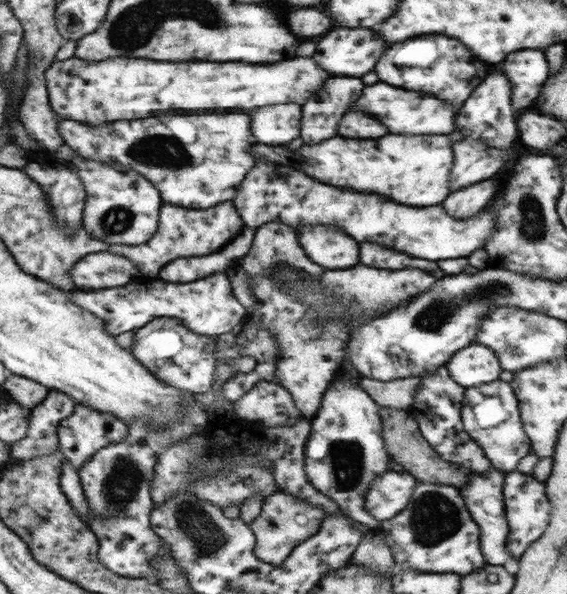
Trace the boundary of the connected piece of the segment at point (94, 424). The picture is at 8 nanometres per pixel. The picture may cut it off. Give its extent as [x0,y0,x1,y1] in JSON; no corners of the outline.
[59,403,129,471]

